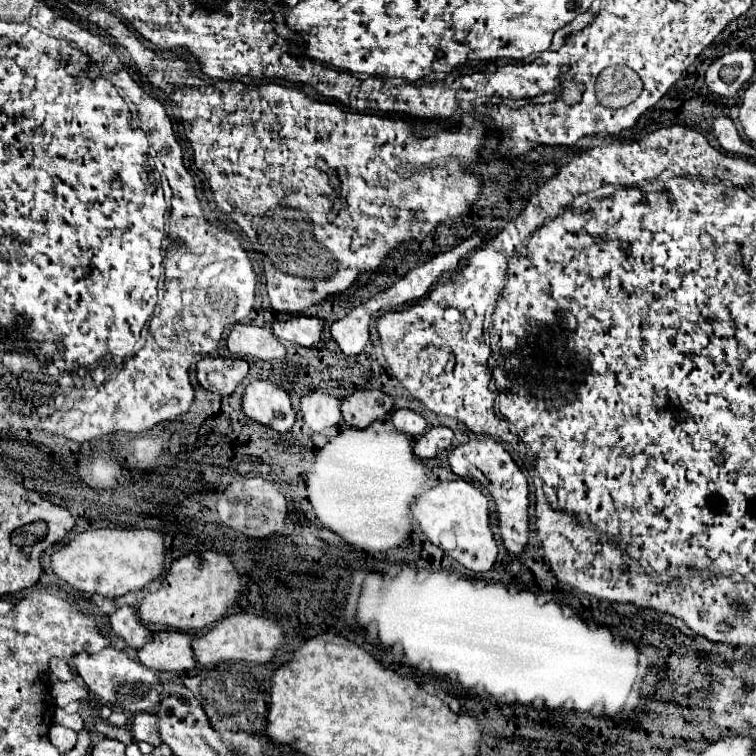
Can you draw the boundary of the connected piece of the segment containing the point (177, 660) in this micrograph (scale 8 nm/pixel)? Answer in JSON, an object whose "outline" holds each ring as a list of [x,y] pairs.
{"outline":[[[155,631],[153,641],[137,651],[137,659],[153,671],[189,671],[195,667],[191,635]]]}

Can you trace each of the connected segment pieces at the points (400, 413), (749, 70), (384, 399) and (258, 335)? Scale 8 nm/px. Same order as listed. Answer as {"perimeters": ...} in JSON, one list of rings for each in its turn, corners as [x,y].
{"perimeters":[[[[395,409],[391,413],[391,423],[397,431],[401,431],[401,433],[413,437],[413,439],[421,437],[427,431],[425,419],[419,413],[411,411],[411,409]]],[[[737,49],[715,59],[709,65],[705,73],[705,83],[715,95],[735,97],[751,79],[753,71],[755,71],[753,53],[747,49]]],[[[355,391],[341,403],[341,415],[349,427],[363,429],[369,423],[383,419],[393,407],[389,395],[381,391]]],[[[237,324],[233,327],[233,331],[229,333],[227,337],[227,349],[231,351],[233,357],[241,357],[249,362],[250,371],[253,369],[251,363],[259,361],[259,363],[271,363],[275,359],[281,359],[286,355],[286,348],[283,347],[283,343],[279,343],[271,331],[267,327],[258,327],[253,324]]]]}

